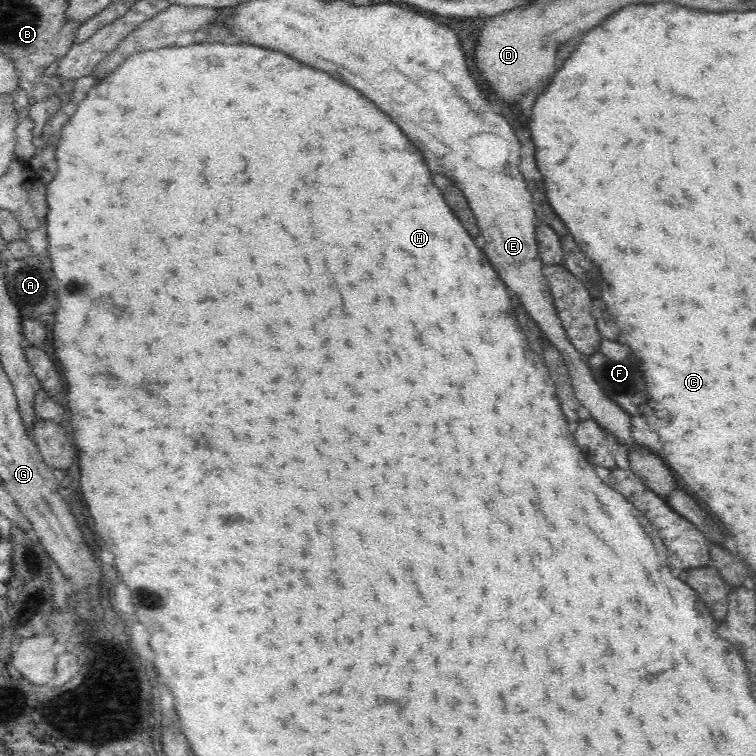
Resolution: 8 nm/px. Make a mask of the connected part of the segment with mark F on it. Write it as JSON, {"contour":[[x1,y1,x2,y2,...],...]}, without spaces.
{"contour":[[601,339,598,352,586,358,594,377,610,399,616,401,620,407,633,417,644,416,644,418,648,418,648,414,642,412,642,410,648,410,648,406,646,406,648,395,644,390,646,387,644,385,644,376,640,370,641,362,634,358,634,353,630,353,628,346]]}

